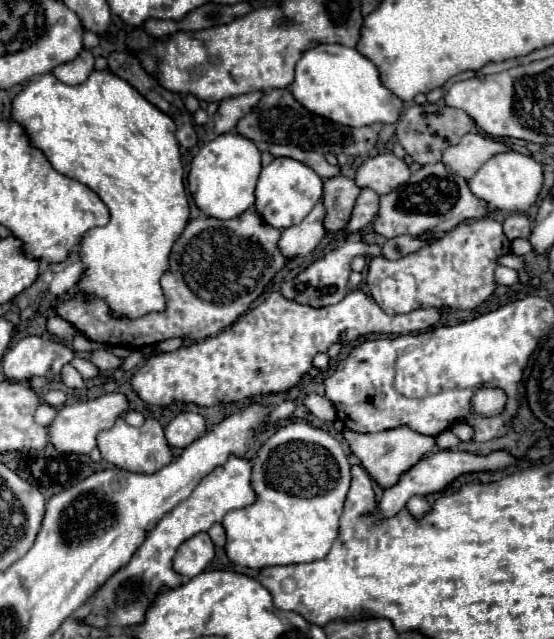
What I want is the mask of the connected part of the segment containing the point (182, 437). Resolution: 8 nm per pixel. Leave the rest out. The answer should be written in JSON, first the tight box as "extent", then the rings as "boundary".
{"extent":[166,412,206,450],"boundary":[[[182,412],[166,426],[166,440],[172,448],[184,450],[194,440],[198,440],[204,432],[206,432],[206,424],[200,414]]]}

